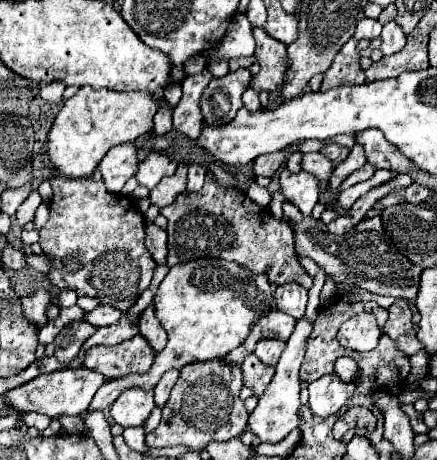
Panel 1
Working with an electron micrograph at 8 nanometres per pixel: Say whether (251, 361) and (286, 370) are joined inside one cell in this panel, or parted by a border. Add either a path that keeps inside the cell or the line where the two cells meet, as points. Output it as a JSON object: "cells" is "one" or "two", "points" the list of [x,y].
{"cells":"two","points":[[258,398],[263,395],[269,383],[271,383],[275,372],[274,366]]}

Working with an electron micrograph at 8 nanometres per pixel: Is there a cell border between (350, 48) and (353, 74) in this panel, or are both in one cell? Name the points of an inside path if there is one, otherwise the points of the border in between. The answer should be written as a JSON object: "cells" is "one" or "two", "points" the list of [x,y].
{"cells":"one","points":[[352,68]]}

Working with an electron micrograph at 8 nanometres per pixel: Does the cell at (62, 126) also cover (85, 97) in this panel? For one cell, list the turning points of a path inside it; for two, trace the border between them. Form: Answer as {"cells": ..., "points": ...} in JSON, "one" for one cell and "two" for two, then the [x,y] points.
{"cells":"one","points":[[76,113]]}

